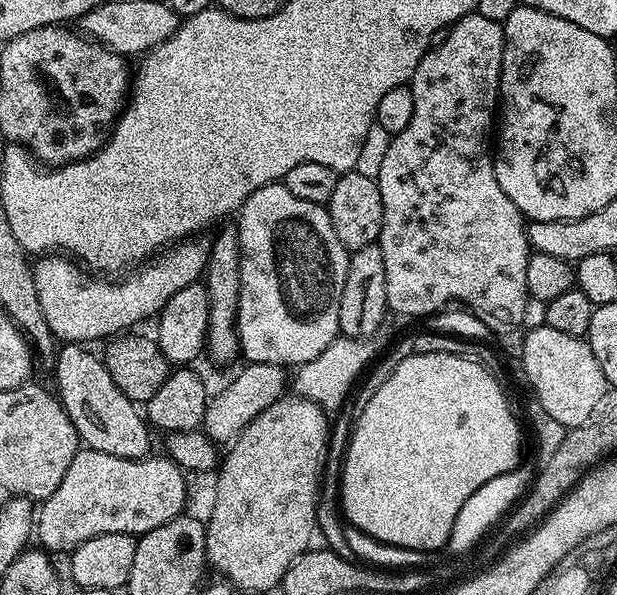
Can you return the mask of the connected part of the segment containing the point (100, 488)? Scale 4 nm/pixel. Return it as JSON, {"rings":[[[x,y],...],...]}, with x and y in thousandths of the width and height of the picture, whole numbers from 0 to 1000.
{"rings":[[[149,755],[126,756],[125,766],[115,775],[115,782],[109,782],[109,795],[102,795],[102,808],[96,808],[96,822],[89,822],[89,829],[83,829],[83,835],[76,835],[65,847],[63,857],[57,866],[57,899],[63,908],[65,918],[75,928],[88,929],[86,926],[105,926],[115,929],[128,916],[135,916],[135,909],[147,909],[147,903],[160,903],[173,896],[199,896],[201,899],[214,899],[227,903],[238,897],[245,889],[258,889],[258,882],[271,882],[271,876],[277,876],[284,867],[295,864],[300,859],[300,842],[305,835],[303,798],[293,783],[280,771],[269,768],[266,763],[243,763],[240,768],[227,771],[203,771],[194,761],[182,765],[180,761],[167,761]]]}

